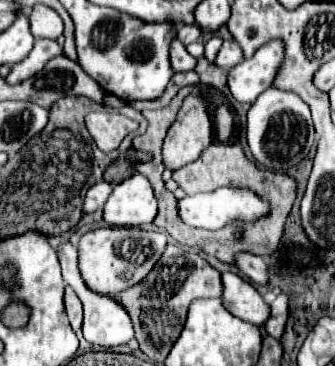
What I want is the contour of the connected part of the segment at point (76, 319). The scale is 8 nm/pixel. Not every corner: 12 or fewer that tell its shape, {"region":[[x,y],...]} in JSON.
{"region":[[68,285],[66,315],[76,333],[82,327],[82,301]]}

